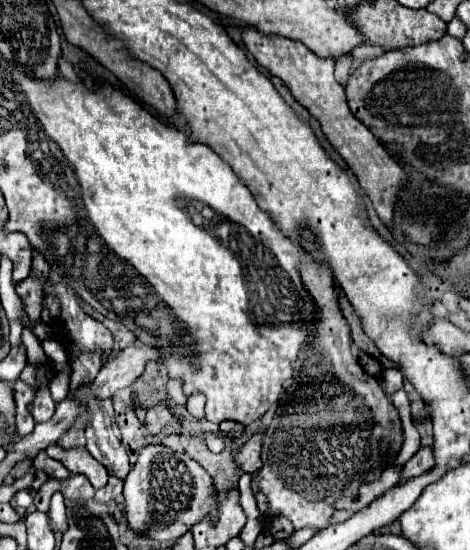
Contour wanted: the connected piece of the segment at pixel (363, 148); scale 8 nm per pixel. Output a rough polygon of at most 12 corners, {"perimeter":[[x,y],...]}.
{"perimeter":[[243,31],[391,227],[405,173],[345,101],[335,61]]}

